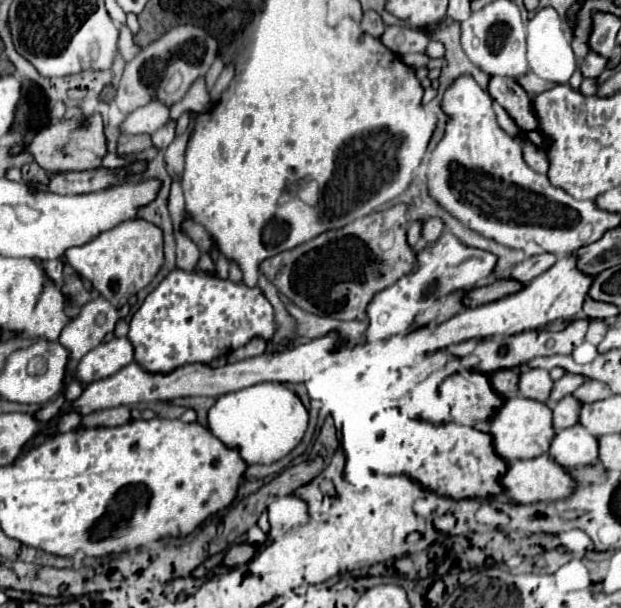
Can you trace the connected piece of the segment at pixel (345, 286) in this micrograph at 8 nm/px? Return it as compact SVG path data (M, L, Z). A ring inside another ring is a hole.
M396 204L382 212L372 212L338 230L334 240L310 248L300 244L292 250L260 262L260 272L284 294L290 302L316 316L336 320L366 320L370 300L410 274L418 260L414 248L406 240L408 206Z

